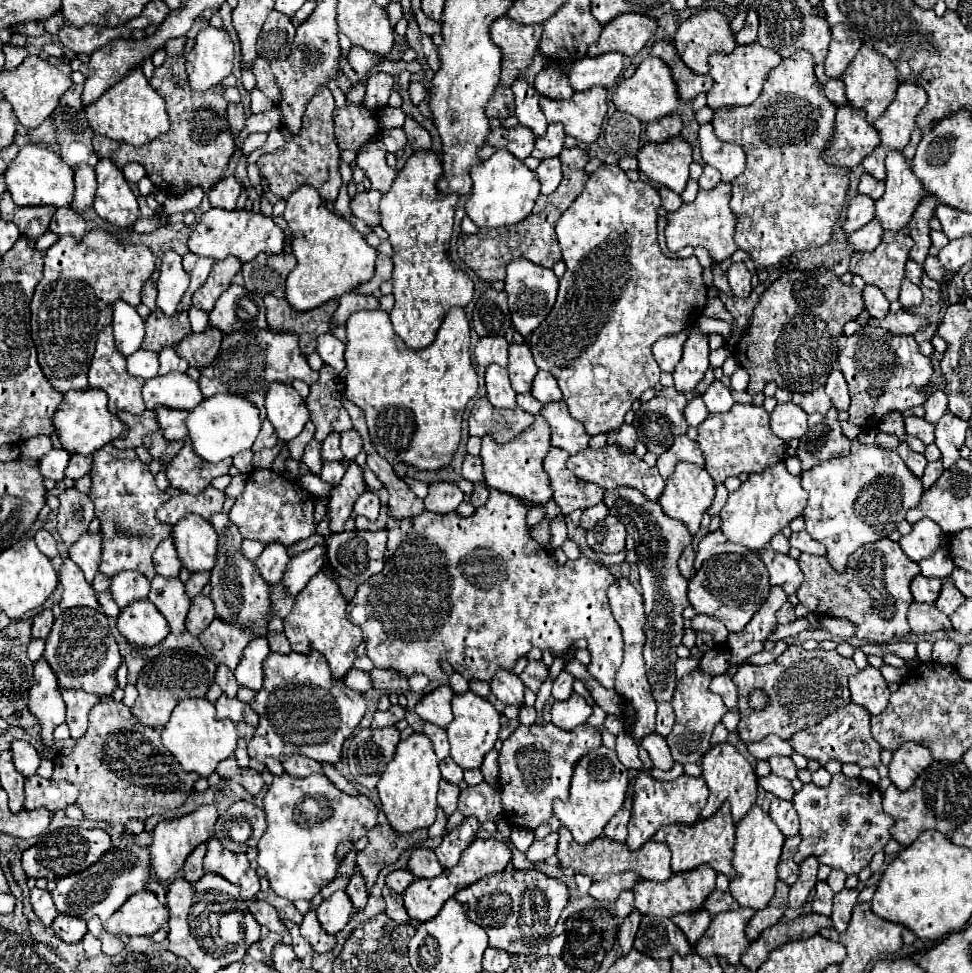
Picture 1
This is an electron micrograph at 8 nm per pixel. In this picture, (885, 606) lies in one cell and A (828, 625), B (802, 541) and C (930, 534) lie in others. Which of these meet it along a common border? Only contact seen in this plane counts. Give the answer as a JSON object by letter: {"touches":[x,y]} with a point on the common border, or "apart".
{"A":{"touches":[843,618]},"B":{"touches":[813,554]},"C":{"touches":[905,553]}}

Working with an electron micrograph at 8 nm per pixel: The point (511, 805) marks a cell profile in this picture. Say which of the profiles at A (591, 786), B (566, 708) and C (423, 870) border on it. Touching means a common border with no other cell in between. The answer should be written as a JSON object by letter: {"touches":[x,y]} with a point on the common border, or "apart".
{"A":{"touches":[570,780]},"B":{"touches":[565,729]},"C":"apart"}

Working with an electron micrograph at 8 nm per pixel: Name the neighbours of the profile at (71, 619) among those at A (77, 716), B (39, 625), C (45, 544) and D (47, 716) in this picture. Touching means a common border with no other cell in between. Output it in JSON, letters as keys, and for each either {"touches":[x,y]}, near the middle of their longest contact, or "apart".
{"A":{"touches":[83,690]},"B":{"touches":[51,629]},"C":"apart","D":{"touches":[53,672]}}

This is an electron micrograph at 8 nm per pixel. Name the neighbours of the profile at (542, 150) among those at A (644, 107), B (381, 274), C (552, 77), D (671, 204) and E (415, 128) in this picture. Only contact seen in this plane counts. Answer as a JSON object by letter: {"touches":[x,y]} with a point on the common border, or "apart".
{"A":"apart","B":"apart","C":"apart","D":"apart","E":"apart"}

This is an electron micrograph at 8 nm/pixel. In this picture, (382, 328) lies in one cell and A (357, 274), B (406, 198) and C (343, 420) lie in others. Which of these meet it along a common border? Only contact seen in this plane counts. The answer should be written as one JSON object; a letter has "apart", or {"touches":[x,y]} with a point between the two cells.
{"A":"apart","B":{"touches":[433,339]},"C":{"touches":[342,386]}}

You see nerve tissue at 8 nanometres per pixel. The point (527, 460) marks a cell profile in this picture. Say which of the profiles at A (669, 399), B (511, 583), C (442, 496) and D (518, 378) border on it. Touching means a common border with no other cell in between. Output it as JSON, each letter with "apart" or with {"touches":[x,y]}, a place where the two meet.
{"A":"apart","B":{"touches":[510,494]},"C":"apart","D":"apart"}

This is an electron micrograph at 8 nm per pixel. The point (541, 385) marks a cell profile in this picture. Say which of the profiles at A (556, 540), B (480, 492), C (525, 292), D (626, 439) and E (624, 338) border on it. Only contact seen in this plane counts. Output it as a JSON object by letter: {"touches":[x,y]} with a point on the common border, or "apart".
{"A":"apart","B":"apart","C":"apart","D":"apart","E":{"touches":[555,380]}}

